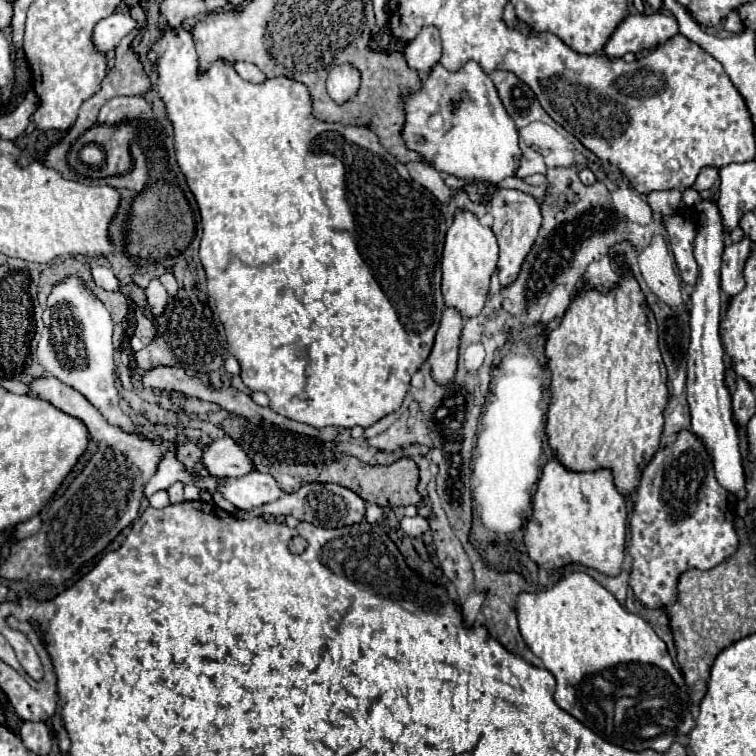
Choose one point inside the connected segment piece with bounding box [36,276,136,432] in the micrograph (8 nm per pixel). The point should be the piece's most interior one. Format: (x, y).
(76, 346)

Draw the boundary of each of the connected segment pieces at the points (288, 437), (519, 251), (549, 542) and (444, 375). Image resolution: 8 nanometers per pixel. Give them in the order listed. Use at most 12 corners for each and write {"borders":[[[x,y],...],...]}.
{"borders":[[[262,420],[222,424],[284,492],[350,488],[382,508],[422,506],[418,466],[362,464],[332,442]],[[524,192],[486,198],[500,246],[498,280],[518,278],[542,224]],[[552,458],[526,522],[528,556],[618,576],[626,502],[608,470]],[[442,314],[428,358],[436,384],[456,376],[462,316]]]}

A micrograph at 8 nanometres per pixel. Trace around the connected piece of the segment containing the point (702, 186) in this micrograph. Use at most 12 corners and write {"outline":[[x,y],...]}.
{"outline":[[702,168],[692,188],[706,192],[718,180],[718,168]]}

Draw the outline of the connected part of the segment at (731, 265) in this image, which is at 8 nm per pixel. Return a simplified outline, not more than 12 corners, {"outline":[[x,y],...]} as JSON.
{"outline":[[750,240],[724,248],[720,288],[728,300],[746,284]]}

